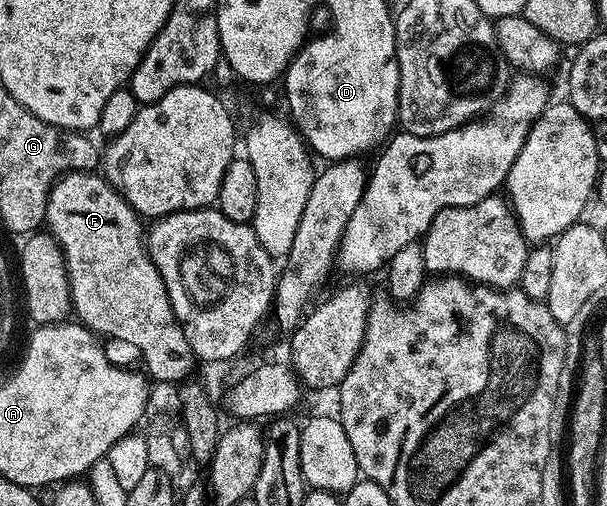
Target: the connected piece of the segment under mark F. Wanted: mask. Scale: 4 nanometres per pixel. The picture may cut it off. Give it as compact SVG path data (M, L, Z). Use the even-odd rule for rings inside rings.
M75 170L63 174L50 190L45 225L66 257L66 275L70 278L73 313L78 313L78 318L87 326L87 331L95 330L90 332L95 335L103 334L106 338L115 338L116 341L138 350L143 364L146 365L145 373L155 383L181 383L190 374L190 339L186 337L182 323L174 315L174 309L168 300L168 292L164 288L162 274L150 258L144 226L142 230L143 219L111 183L110 186L98 172Z

